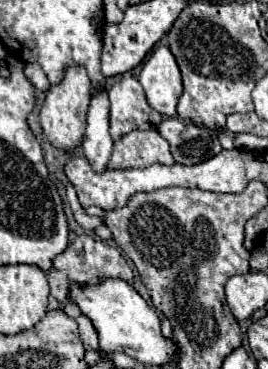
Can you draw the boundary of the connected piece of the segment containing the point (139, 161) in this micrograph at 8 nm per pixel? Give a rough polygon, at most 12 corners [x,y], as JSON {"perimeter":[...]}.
{"perimeter":[[156,129],[130,131],[114,143],[108,169],[174,165]]}

